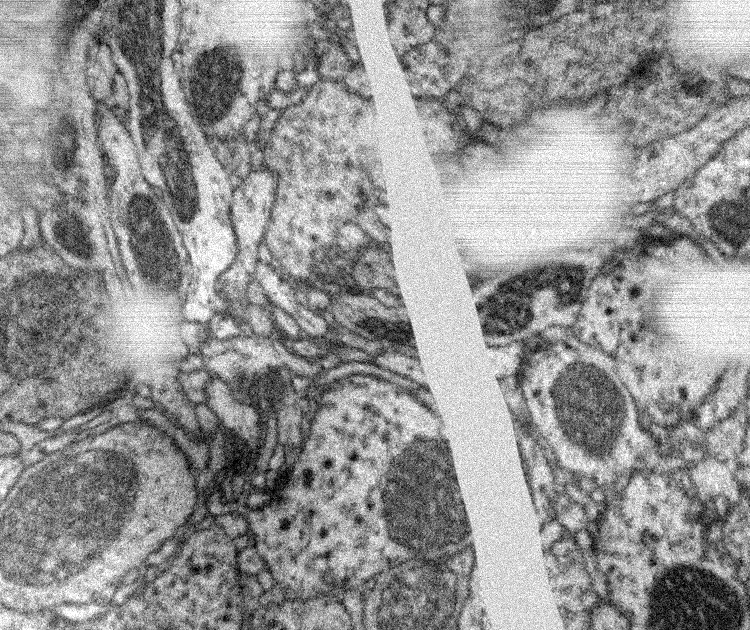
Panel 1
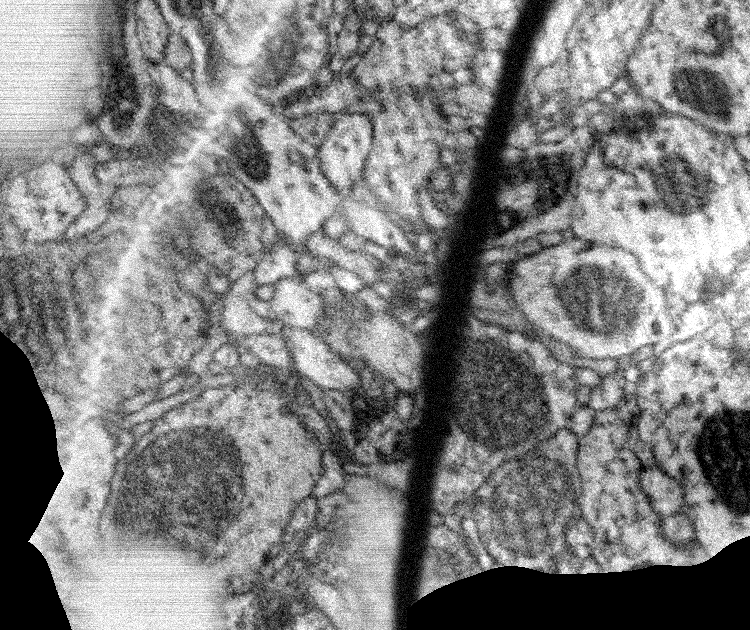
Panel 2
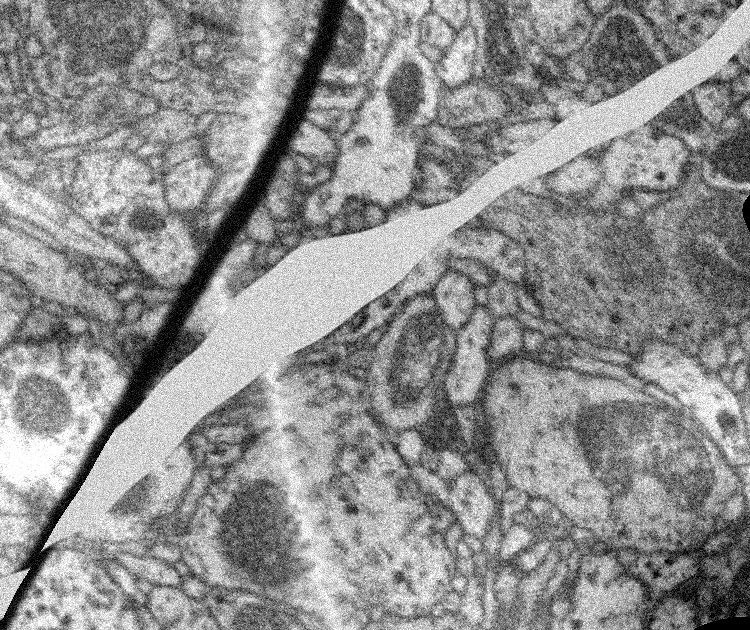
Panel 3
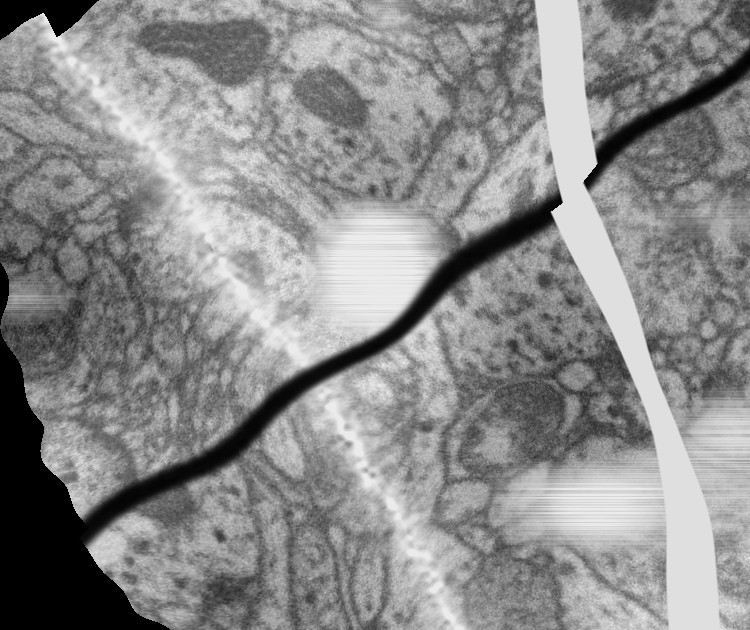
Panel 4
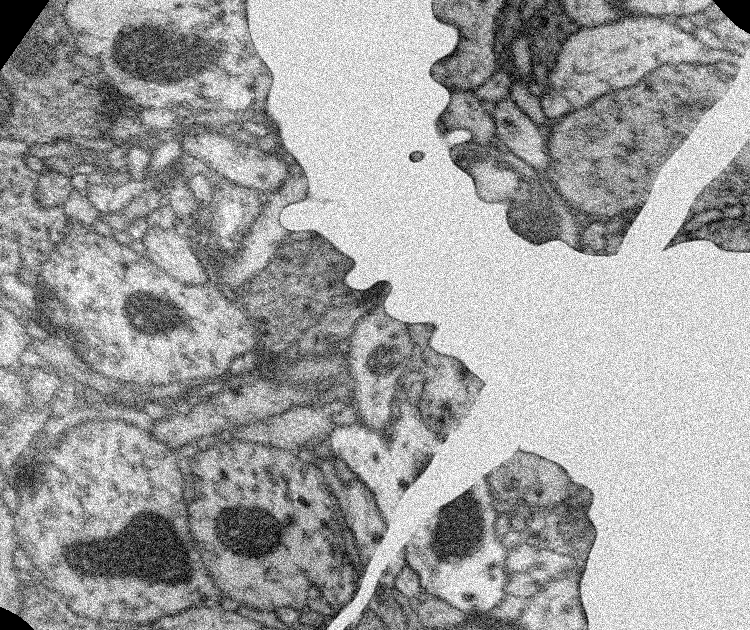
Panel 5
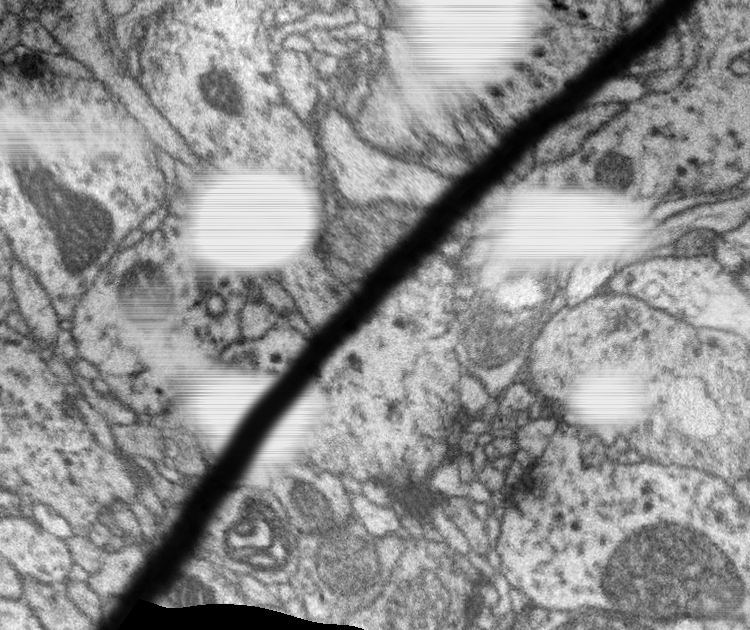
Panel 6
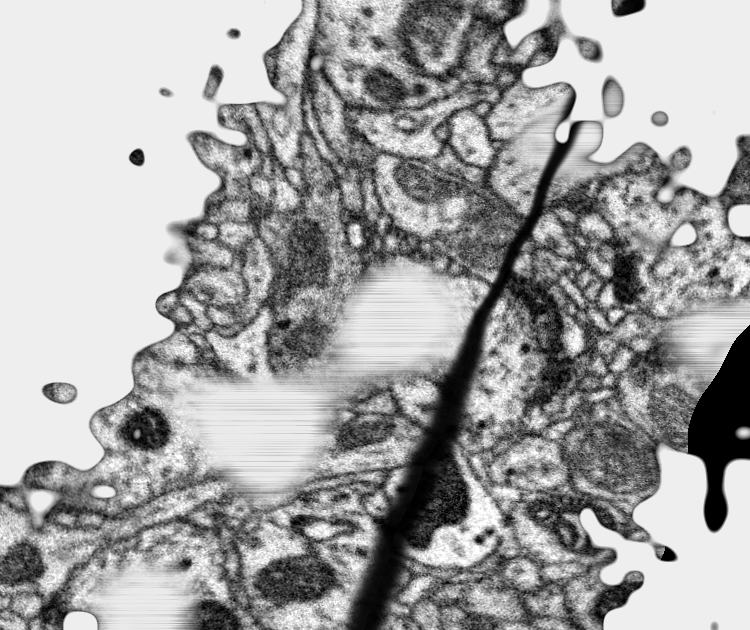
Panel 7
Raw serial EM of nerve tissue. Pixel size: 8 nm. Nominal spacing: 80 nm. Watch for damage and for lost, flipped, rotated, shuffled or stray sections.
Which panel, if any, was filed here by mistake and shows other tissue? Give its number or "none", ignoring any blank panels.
none

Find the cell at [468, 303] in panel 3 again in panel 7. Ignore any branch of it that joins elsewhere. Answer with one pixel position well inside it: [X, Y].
[404, 132]

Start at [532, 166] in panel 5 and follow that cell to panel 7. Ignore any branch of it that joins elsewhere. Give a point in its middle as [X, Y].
[469, 135]

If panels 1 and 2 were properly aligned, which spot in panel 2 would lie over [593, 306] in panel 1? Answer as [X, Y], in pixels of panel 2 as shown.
[590, 200]

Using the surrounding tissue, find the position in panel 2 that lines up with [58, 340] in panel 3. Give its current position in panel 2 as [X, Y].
[619, 127]

